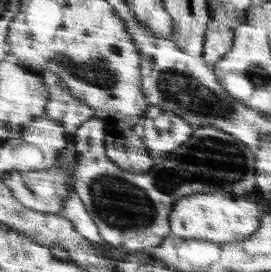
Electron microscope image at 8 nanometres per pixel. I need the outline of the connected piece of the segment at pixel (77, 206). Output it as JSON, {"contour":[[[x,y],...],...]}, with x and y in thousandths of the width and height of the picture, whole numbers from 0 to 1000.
{"contour":[[[288,710],[251,724],[232,790],[247,794],[325,882],[351,897],[380,897],[387,912],[406,908],[376,864],[365,824],[354,824],[351,798],[325,776],[306,728]]]}

